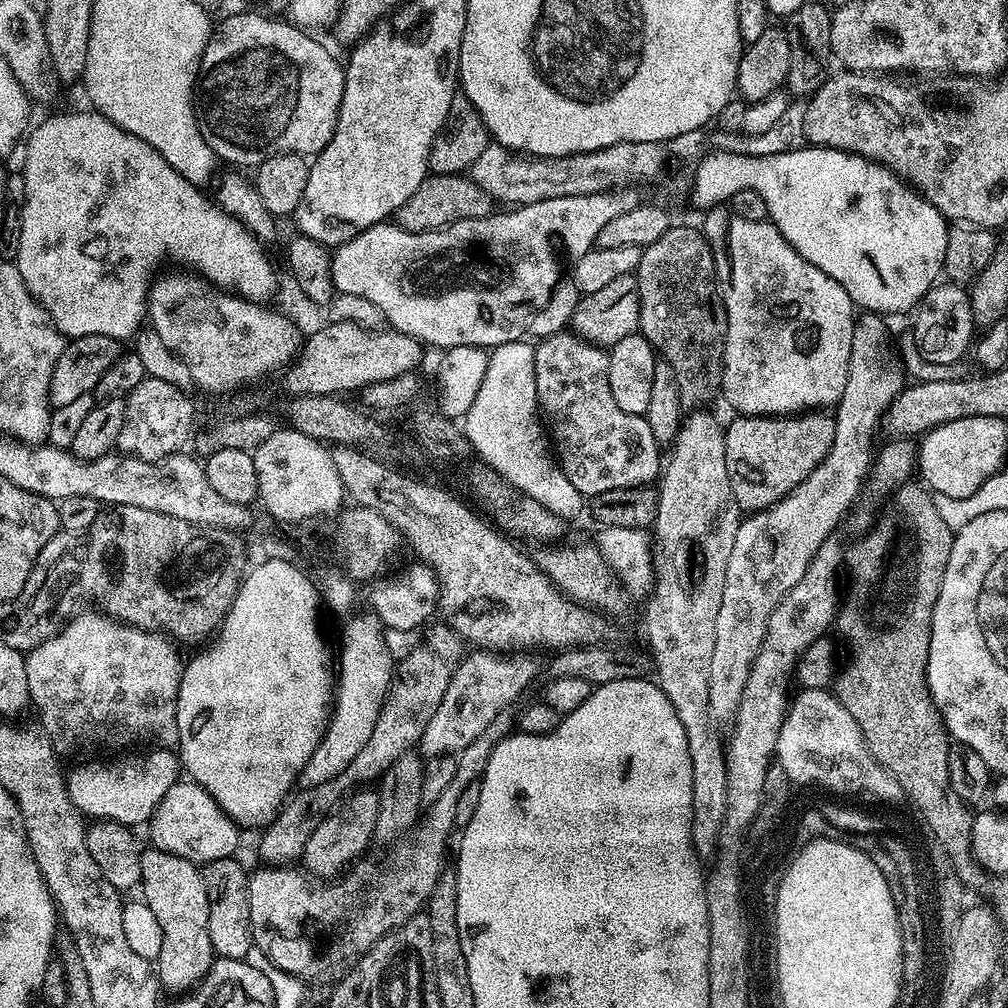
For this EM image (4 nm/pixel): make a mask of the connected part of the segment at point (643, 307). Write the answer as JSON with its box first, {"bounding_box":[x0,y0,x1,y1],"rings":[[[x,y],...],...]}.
{"bounding_box":[635,223,726,410],"rings":[[[677,223],[668,228],[658,242],[642,249],[635,270],[640,294],[639,335],[645,336],[652,347],[674,370],[674,378],[680,395],[680,406],[684,410],[704,410],[715,396],[721,395],[720,379],[724,373],[724,335],[726,314],[721,293],[716,293],[716,260],[708,240],[696,228],[687,228]]]}

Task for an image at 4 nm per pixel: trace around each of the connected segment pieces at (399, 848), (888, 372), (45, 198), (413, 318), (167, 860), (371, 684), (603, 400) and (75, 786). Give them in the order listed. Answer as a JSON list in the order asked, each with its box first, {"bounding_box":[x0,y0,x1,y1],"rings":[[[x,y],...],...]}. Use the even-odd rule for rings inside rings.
[{"bounding_box":[248,769,479,985],"rings":[[[455,769],[450,786],[438,794],[433,804],[423,809],[420,819],[405,836],[400,837],[391,847],[381,847],[384,848],[381,852],[372,850],[359,857],[335,878],[327,880],[300,866],[260,866],[264,868],[258,869],[256,873],[253,871],[248,878],[253,945],[262,950],[273,967],[303,982],[317,980],[320,984],[328,985],[339,982],[385,934],[425,911],[428,899],[434,894],[440,876],[446,870],[444,855],[448,852],[452,828],[457,827],[458,798],[462,798],[462,790],[466,790],[466,786],[479,780],[476,772]]]},{"bounding_box":[710,312,906,721],"rings":[[[864,312],[856,317],[846,390],[842,390],[840,403],[834,408],[834,442],[826,458],[822,458],[822,462],[793,492],[779,497],[775,502],[769,503],[772,504],[769,508],[764,508],[753,516],[745,515],[740,521],[738,535],[734,537],[734,550],[730,550],[730,562],[726,562],[726,586],[722,586],[722,606],[718,606],[718,619],[714,629],[714,655],[710,662],[710,714],[713,721],[735,721],[751,668],[759,656],[770,616],[791,588],[800,582],[808,568],[813,567],[815,560],[812,559],[815,558],[816,551],[839,526],[840,519],[855,502],[856,495],[868,476],[868,467],[873,467],[872,431],[877,431],[884,412],[906,386],[903,370],[888,361],[884,350],[888,334],[884,320],[883,315],[874,312]]]},{"bounding_box":[14,112,276,342],"rings":[[[64,112],[61,116],[48,116],[40,125],[31,129],[27,137],[28,149],[24,152],[22,171],[26,178],[26,198],[24,209],[20,212],[20,237],[18,238],[18,254],[14,261],[18,274],[22,274],[22,282],[26,282],[26,290],[48,312],[52,324],[65,338],[102,334],[124,342],[126,338],[135,337],[146,320],[148,311],[148,290],[150,275],[148,271],[152,263],[164,255],[174,256],[193,264],[199,275],[220,286],[231,286],[240,294],[256,294],[252,292],[272,292],[276,288],[276,276],[272,273],[272,264],[268,260],[255,260],[248,253],[250,233],[240,221],[228,215],[215,203],[212,204],[203,196],[197,185],[182,178],[164,158],[159,156],[148,144],[128,142],[132,144],[88,144],[88,132],[80,128],[80,116],[76,112]]]},{"bounding_box":[332,186,642,350],"rings":[[[621,186],[612,188],[608,192],[599,192],[598,194],[578,194],[577,196],[567,196],[566,198],[546,198],[546,202],[534,202],[533,204],[521,204],[513,207],[511,210],[496,210],[491,216],[482,218],[470,218],[469,220],[459,220],[446,228],[434,232],[407,232],[395,222],[385,222],[375,224],[372,228],[367,228],[364,232],[359,232],[352,240],[339,245],[332,252],[332,281],[339,294],[358,294],[361,298],[366,298],[369,302],[374,302],[378,310],[382,310],[385,321],[395,331],[406,334],[410,338],[420,341],[421,345],[437,350],[445,350],[456,346],[474,346],[485,350],[491,350],[502,346],[506,342],[514,342],[521,339],[527,333],[530,318],[550,298],[554,286],[565,275],[566,264],[564,268],[564,248],[568,251],[569,261],[575,262],[582,258],[595,245],[598,238],[598,230],[606,226],[606,222],[611,222],[614,218],[627,214],[634,210],[642,202],[640,196],[641,189],[636,186]]]},{"bounding_box":[138,846,214,989],"rings":[[[148,846],[140,854],[138,888],[144,891],[144,904],[154,910],[154,918],[158,918],[158,926],[162,926],[162,954],[158,954],[154,962],[161,985],[165,989],[191,989],[199,984],[214,959],[208,933],[210,906],[203,871],[186,858],[178,858],[166,850]]]},{"bounding_box":[300,610,394,788],"rings":[[[371,610],[360,612],[344,628],[344,645],[338,656],[338,683],[334,688],[334,707],[330,712],[328,727],[318,742],[310,762],[300,772],[300,788],[314,788],[330,782],[358,758],[358,750],[370,742],[378,714],[382,710],[394,675],[394,655],[387,645],[384,623]],[[340,668],[340,672],[339,672]]]},{"bounding_box":[534,330,662,498],"rings":[[[572,330],[547,336],[535,345],[535,350],[534,386],[538,411],[566,478],[574,482],[574,486],[585,498],[626,486],[651,485],[662,468],[661,445],[654,438],[644,416],[626,414],[626,410],[622,410],[618,402],[614,402],[614,394],[610,394],[608,352],[601,345]]]},{"bounding_box":[66,748,182,826],"rings":[[[157,748],[145,751],[143,754],[128,754],[125,760],[112,760],[109,764],[84,764],[76,768],[66,776],[68,796],[74,802],[74,806],[85,817],[95,818],[97,821],[112,821],[115,824],[137,826],[143,822],[151,821],[154,810],[162,798],[166,798],[166,790],[174,786],[181,779],[182,765],[179,755],[167,748]]]}]

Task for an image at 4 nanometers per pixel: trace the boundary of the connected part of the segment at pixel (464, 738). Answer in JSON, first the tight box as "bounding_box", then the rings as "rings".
{"bounding_box":[419,650,536,757],"rings":[[[472,650],[461,664],[455,665],[450,686],[446,686],[446,694],[442,698],[442,706],[438,706],[434,718],[430,718],[430,726],[422,734],[419,747],[425,757],[459,754],[464,747],[470,745],[498,714],[509,711],[512,703],[527,690],[536,676],[536,660],[524,650],[512,650],[505,654],[500,650]]]}

